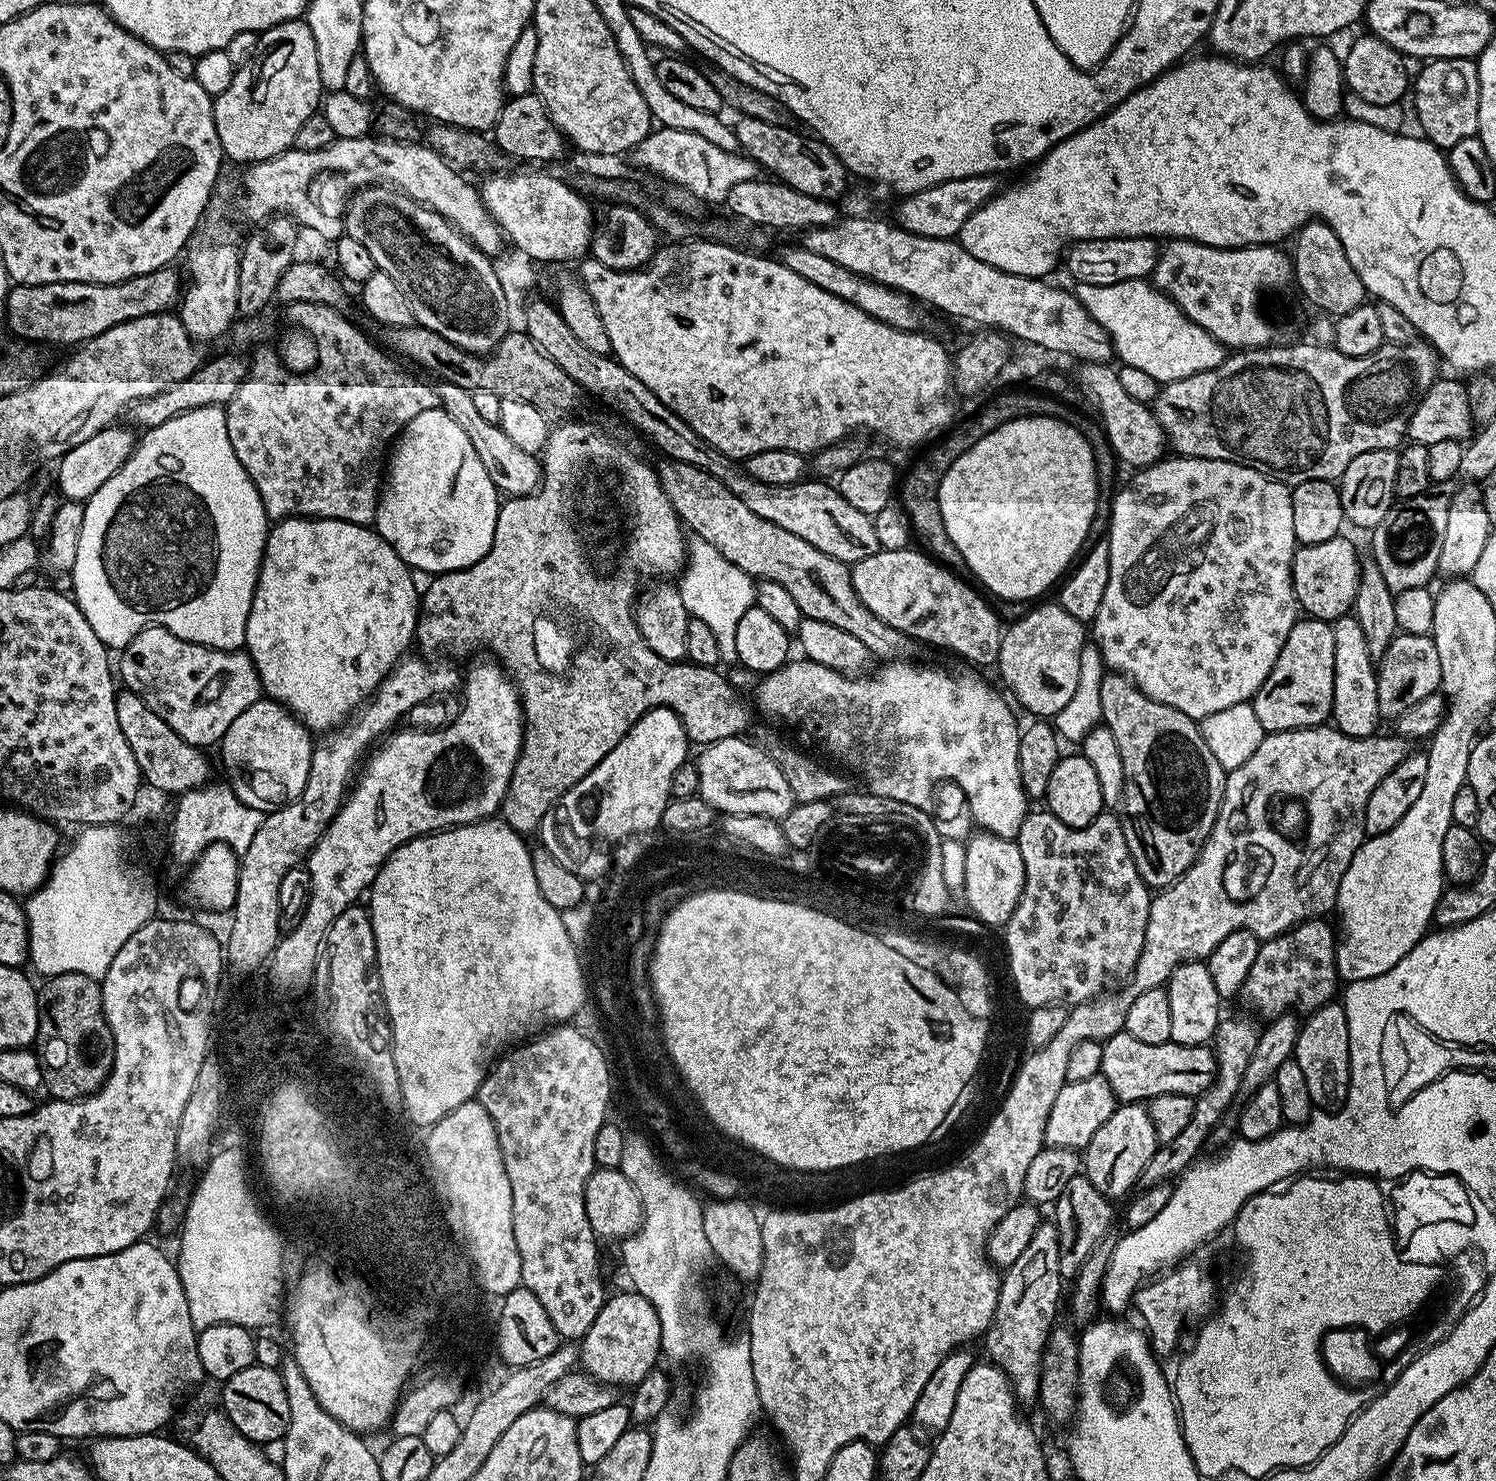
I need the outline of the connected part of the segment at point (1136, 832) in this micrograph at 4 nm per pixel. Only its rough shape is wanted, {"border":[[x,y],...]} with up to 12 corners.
{"border":[[1105,675],[1122,823],[1166,888],[1218,818],[1224,767],[1197,721]]}

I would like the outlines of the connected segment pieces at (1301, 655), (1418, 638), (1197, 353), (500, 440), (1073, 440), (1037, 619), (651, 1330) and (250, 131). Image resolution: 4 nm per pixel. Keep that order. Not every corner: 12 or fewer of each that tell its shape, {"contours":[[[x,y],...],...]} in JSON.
{"contours":[[[1297,619],[1250,703],[1265,733],[1332,714],[1332,624]],[[1400,632],[1378,658],[1378,710],[1395,721],[1440,688],[1431,635]],[[1147,279],[1076,284],[1121,365],[1214,370],[1216,339]],[[443,382],[443,408],[470,438],[497,493],[528,496],[541,461],[486,422],[471,392]],[[1023,416],[936,495],[964,568],[1004,600],[1073,567],[1096,513],[1075,423]],[[1059,603],[1007,625],[996,659],[1033,717],[1078,690],[1085,625]],[[609,1295],[582,1338],[582,1368],[635,1386],[662,1356],[651,1299]],[[303,20],[259,33],[212,109],[229,161],[289,151],[322,104]]]}

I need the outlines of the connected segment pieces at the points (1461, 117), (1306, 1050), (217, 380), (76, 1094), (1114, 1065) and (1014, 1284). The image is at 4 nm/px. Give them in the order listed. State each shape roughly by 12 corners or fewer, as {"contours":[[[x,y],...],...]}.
{"contours":[[[1476,60],[1427,61],[1410,101],[1441,150],[1479,133]],[[1343,1003],[1311,1009],[1294,1059],[1313,1105],[1336,1110],[1350,1086]],[[226,352],[127,409],[147,430],[190,409],[223,405],[249,361]],[[101,981],[39,985],[35,1043],[54,1100],[91,1097],[118,1060]],[[1103,1041],[1117,1101],[1197,1097],[1216,1076],[1208,1044]],[[1042,1222],[1003,1273],[987,1359],[1040,1399],[1061,1307],[1058,1230]]]}

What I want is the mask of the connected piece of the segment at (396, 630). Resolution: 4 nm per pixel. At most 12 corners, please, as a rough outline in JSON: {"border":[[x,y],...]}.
{"border":[[273,523],[244,639],[263,695],[341,727],[413,647],[375,527]]}

